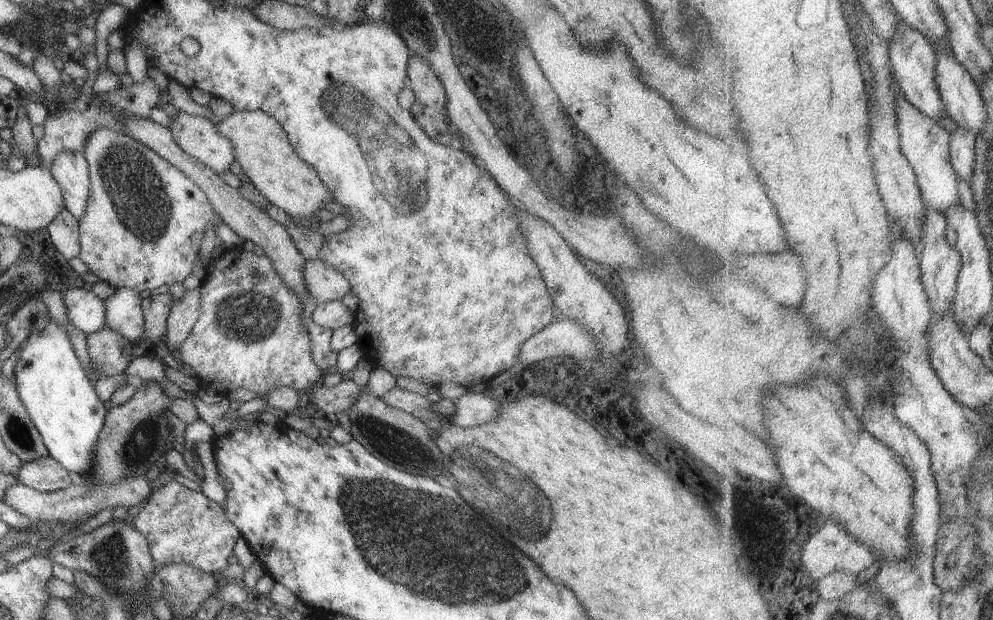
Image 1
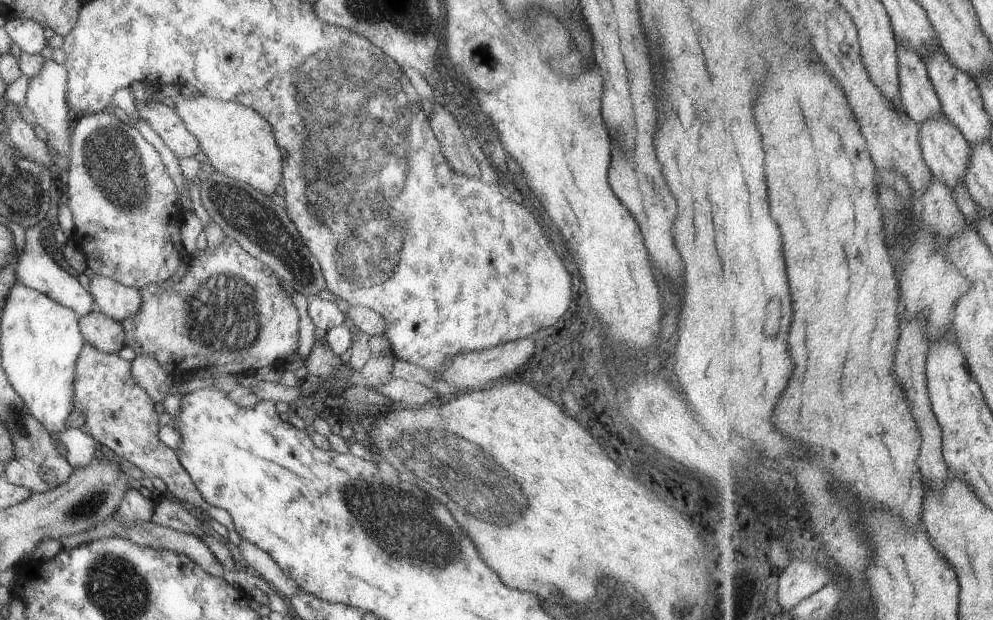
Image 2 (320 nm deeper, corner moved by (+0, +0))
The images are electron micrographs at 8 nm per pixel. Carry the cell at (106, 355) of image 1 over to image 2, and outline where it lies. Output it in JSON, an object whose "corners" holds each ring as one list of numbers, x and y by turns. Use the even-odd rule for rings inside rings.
{"corners":[[95,309,78,317,78,327,84,342,101,352,117,353,124,345,121,323]]}

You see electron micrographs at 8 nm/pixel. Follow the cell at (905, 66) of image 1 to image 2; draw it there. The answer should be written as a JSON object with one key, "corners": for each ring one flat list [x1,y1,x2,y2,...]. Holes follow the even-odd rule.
{"corners":[[944,112,935,120,930,120,920,128,920,145,925,162,929,165,933,176,945,186,954,189,959,182,965,183,966,173,969,171,969,164,972,164,972,145,965,138,965,134,953,124,951,118]]}

